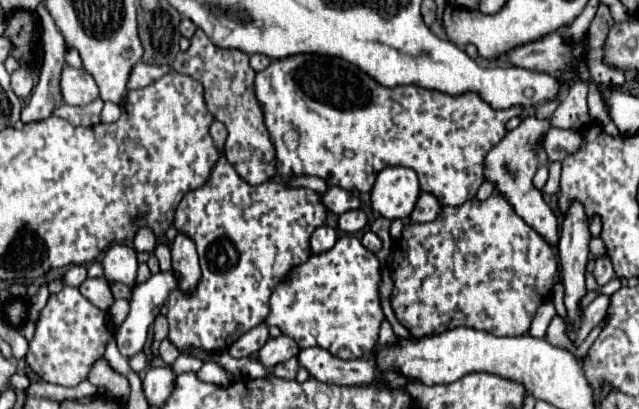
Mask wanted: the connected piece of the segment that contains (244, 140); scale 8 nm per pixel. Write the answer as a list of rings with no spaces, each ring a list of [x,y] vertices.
[[[197,29],[195,35],[191,37],[191,45],[187,51],[179,51],[175,63],[173,63],[173,69],[177,73],[183,73],[183,75],[189,75],[197,81],[203,83],[203,89],[205,89],[205,105],[209,109],[209,113],[221,121],[225,127],[227,127],[227,143],[225,143],[225,157],[227,161],[235,167],[235,171],[241,175],[243,181],[247,181],[249,185],[261,185],[265,181],[269,181],[273,175],[275,175],[275,147],[267,135],[267,127],[263,127],[263,111],[259,107],[259,101],[255,99],[255,91],[253,91],[253,79],[255,79],[255,71],[251,69],[249,65],[249,55],[239,51],[239,49],[221,49],[221,47],[215,47],[211,43],[211,39],[201,31]]]

